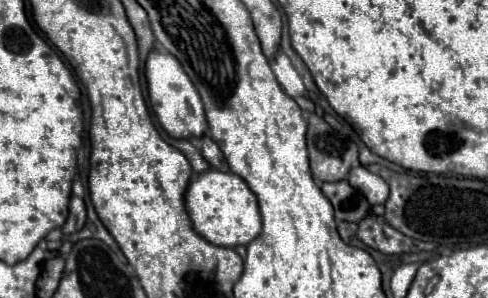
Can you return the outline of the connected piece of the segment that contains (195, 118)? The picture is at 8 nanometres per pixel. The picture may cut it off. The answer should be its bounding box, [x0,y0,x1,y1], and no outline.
[145,50,207,140]

